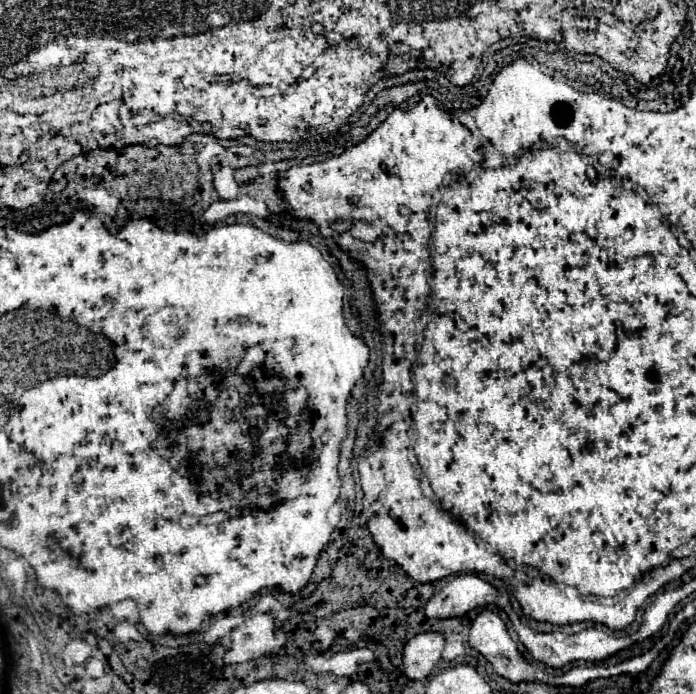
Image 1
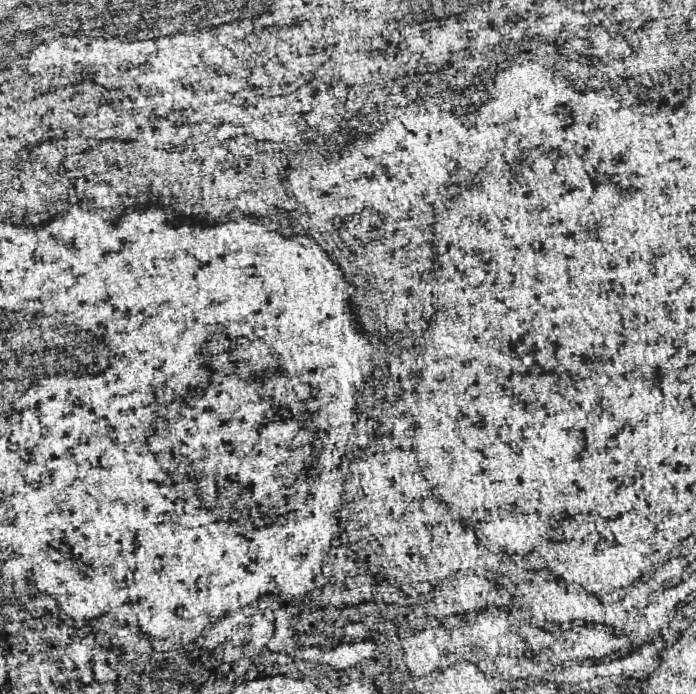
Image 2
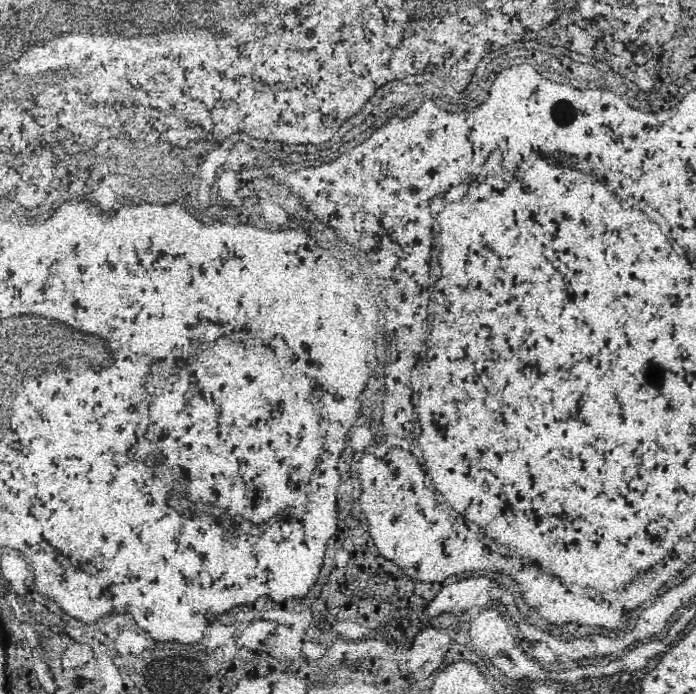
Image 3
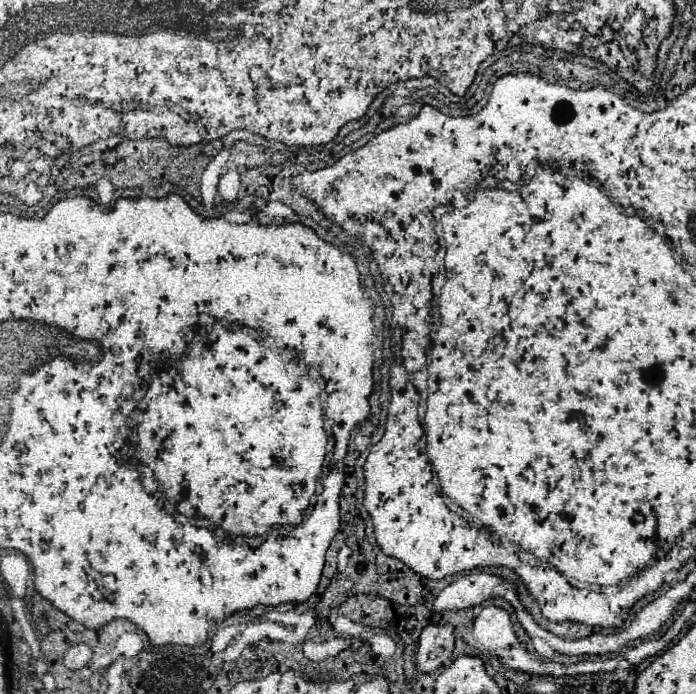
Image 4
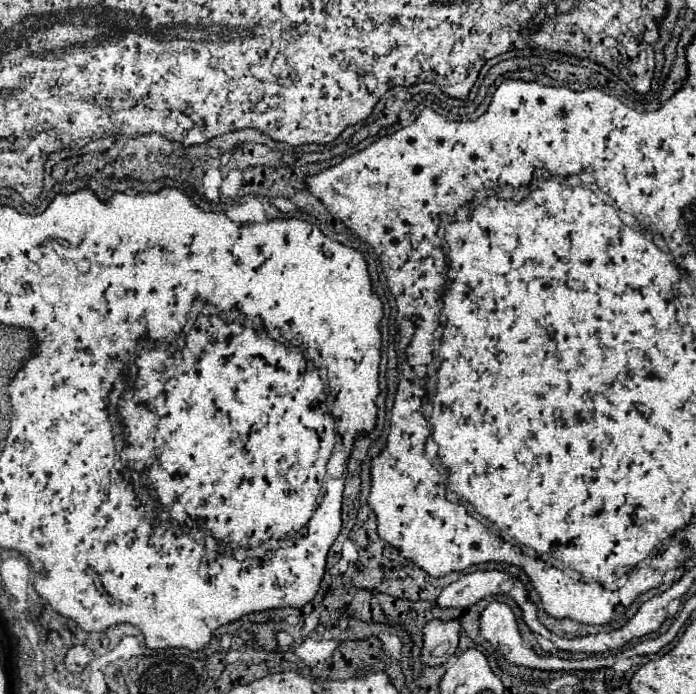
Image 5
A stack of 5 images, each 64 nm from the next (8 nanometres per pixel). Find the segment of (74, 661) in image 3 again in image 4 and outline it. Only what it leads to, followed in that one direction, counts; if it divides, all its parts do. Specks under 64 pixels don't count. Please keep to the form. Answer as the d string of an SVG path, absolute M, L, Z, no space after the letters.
M74 644L68 648L66 656L64 656L64 664L70 668L70 670L80 670L84 668L92 658L92 650L90 646L86 644Z

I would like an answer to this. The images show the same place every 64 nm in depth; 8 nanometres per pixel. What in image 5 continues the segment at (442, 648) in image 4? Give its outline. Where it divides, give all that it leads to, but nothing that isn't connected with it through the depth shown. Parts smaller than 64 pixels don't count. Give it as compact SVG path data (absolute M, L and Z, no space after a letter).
M432 620L424 626L422 662L426 666L442 666L458 648L458 620Z

